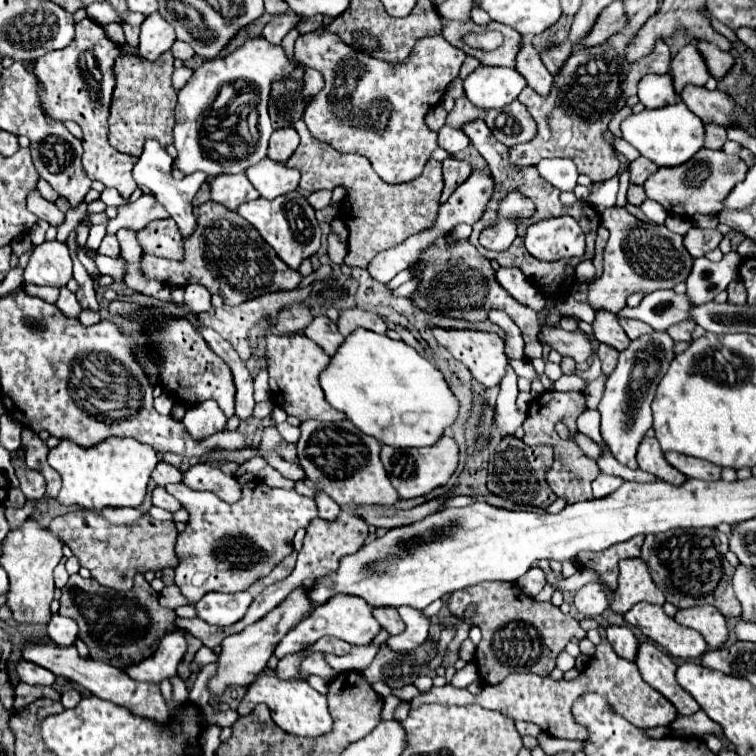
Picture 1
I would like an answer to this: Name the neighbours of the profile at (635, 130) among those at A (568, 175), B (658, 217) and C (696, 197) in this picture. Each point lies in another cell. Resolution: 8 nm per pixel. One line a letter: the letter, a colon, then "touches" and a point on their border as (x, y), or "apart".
A: apart
B: apart
C: touches (684, 162)

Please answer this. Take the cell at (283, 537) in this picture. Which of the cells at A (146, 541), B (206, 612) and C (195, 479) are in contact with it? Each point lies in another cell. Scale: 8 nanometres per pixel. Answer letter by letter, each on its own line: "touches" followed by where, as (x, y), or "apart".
A: touches (176, 552)
B: touches (221, 591)
C: touches (215, 493)

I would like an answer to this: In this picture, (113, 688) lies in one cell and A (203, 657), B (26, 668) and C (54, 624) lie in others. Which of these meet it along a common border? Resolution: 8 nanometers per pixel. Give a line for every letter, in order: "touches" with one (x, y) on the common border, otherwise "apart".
A: apart
B: touches (42, 667)
C: touches (61, 645)

